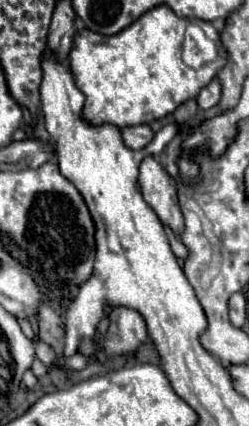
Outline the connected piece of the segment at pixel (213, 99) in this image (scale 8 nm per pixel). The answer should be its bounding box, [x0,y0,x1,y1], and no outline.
[197,79,221,109]

